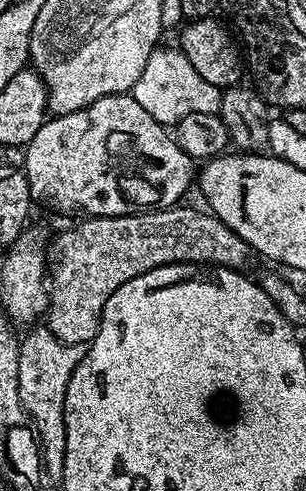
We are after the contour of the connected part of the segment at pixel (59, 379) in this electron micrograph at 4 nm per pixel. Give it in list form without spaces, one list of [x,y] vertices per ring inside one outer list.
[[[34,327],[18,347],[18,390],[22,408],[36,430],[40,452],[47,470],[61,470],[66,455],[66,392],[76,367],[82,361],[81,345],[66,345],[58,341],[49,328]]]

